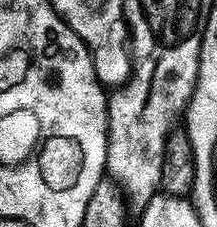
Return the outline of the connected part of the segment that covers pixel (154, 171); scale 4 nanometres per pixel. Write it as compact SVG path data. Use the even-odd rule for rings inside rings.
M185 35L185 39L164 39L161 43L169 51L165 51L165 59L161 59L161 67L157 67L157 79L153 79L153 99L149 99L145 115L137 119L137 123L141 123L141 127L137 127L137 135L133 135L129 143L117 143L117 147L113 147L113 155L105 152L108 178L116 182L130 208L143 209L149 204L151 197L158 194L165 142L174 126L173 115L188 108L193 97L193 88L197 86L201 64L199 40L189 39L189 35Z

